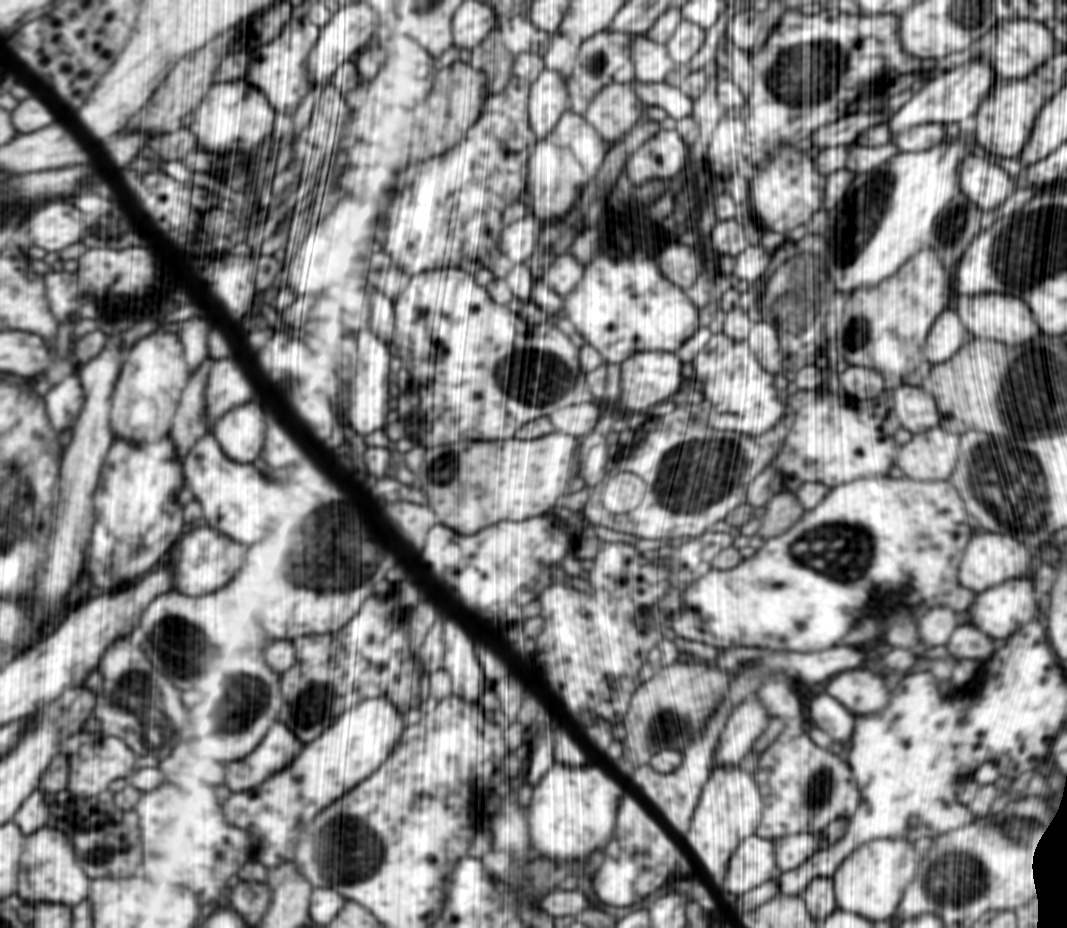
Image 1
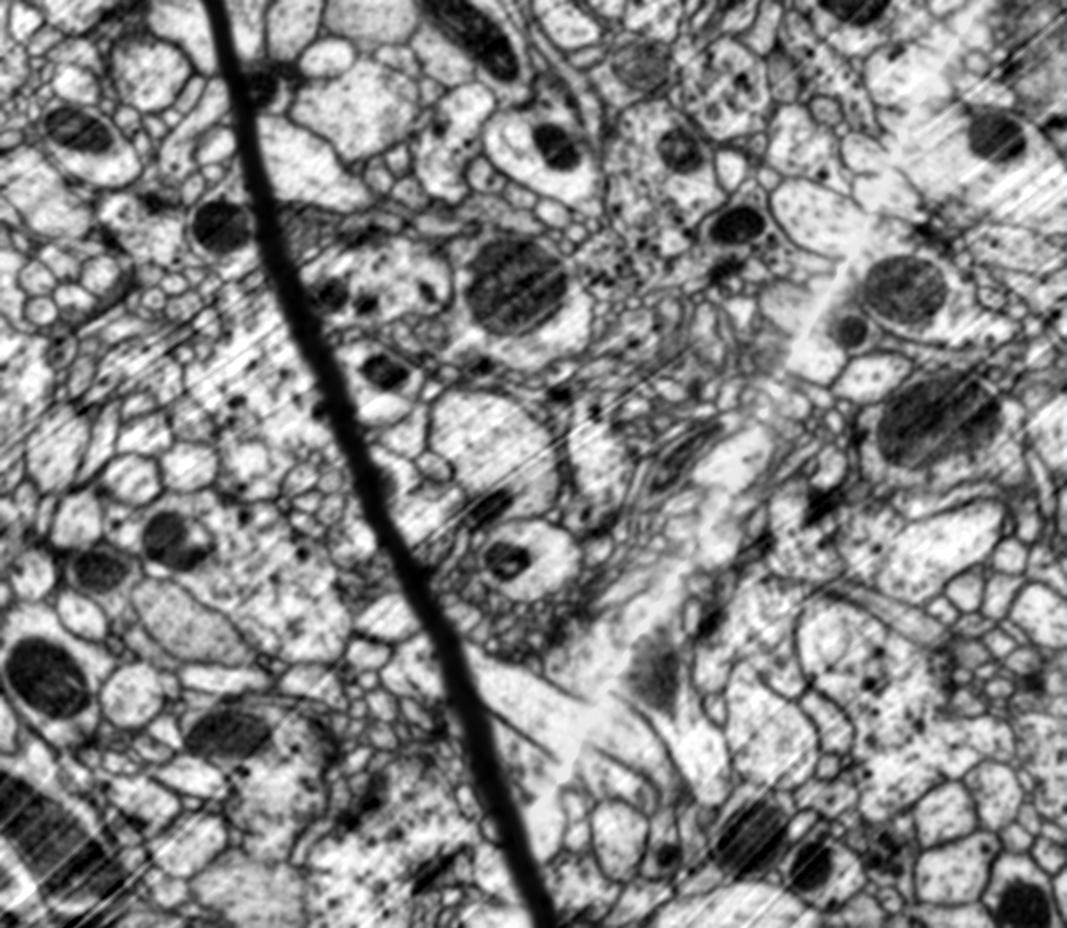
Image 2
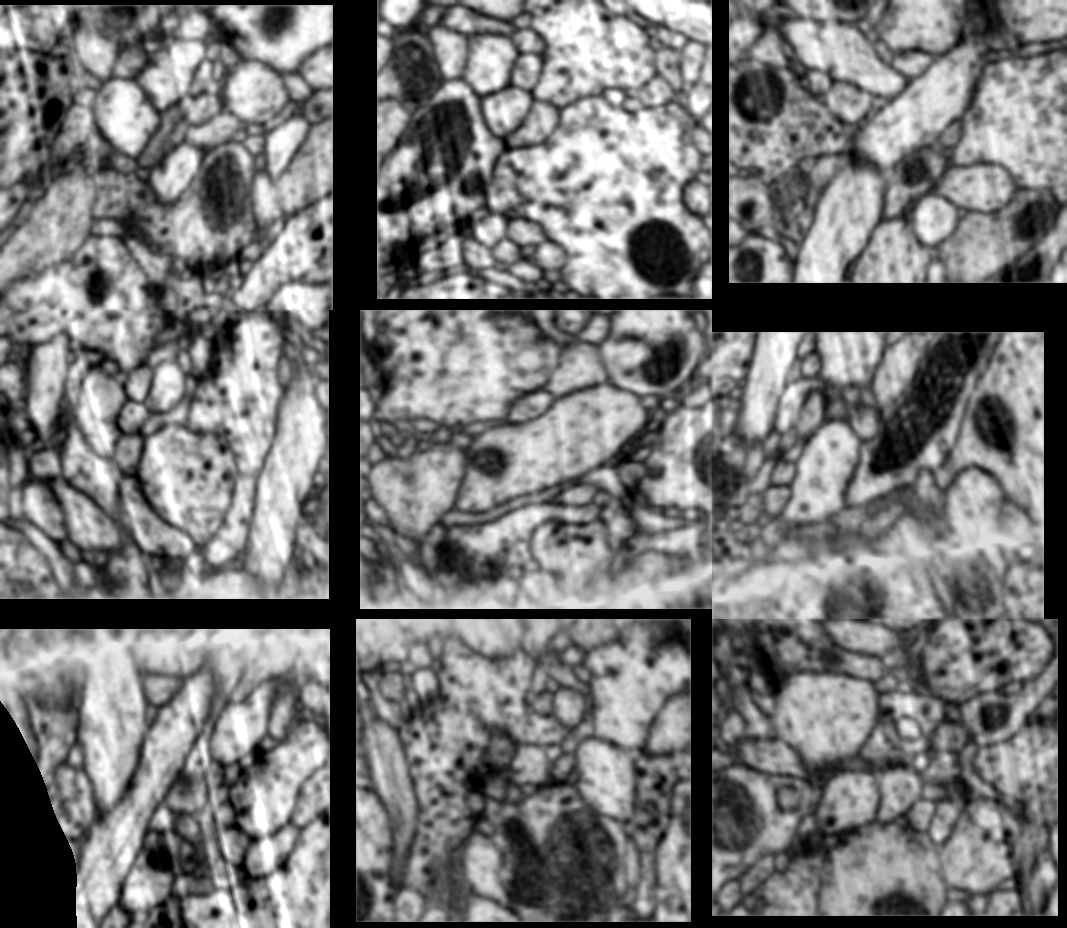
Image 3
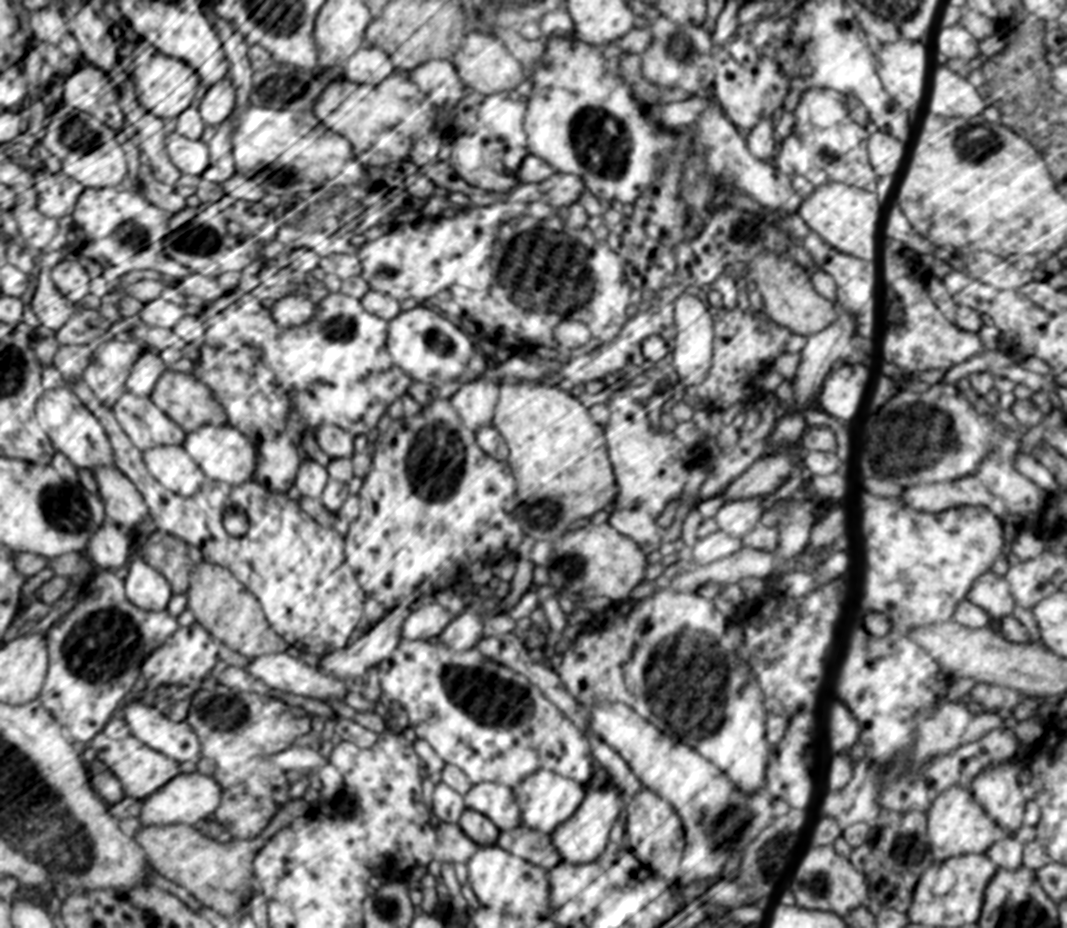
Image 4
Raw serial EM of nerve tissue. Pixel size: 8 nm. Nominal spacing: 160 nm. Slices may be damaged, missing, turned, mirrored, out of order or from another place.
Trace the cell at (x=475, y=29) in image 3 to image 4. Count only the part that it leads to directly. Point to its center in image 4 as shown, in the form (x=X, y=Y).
(x=106, y=377)

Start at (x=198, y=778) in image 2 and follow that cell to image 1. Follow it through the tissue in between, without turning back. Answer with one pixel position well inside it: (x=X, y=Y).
(x=349, y=29)

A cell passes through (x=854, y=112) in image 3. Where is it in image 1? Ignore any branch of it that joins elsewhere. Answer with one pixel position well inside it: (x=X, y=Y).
(x=956, y=95)

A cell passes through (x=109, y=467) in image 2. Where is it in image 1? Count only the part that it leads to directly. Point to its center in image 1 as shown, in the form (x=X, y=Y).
(x=547, y=99)

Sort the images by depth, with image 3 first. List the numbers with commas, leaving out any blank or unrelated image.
3, 2, 4, 1

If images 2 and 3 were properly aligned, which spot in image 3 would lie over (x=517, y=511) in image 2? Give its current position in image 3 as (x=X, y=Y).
(x=465, y=480)

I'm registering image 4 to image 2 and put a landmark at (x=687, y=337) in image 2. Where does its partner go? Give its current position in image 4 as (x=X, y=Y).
(x=707, y=343)

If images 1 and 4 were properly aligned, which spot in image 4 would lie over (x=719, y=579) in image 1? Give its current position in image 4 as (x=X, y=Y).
(x=663, y=229)

